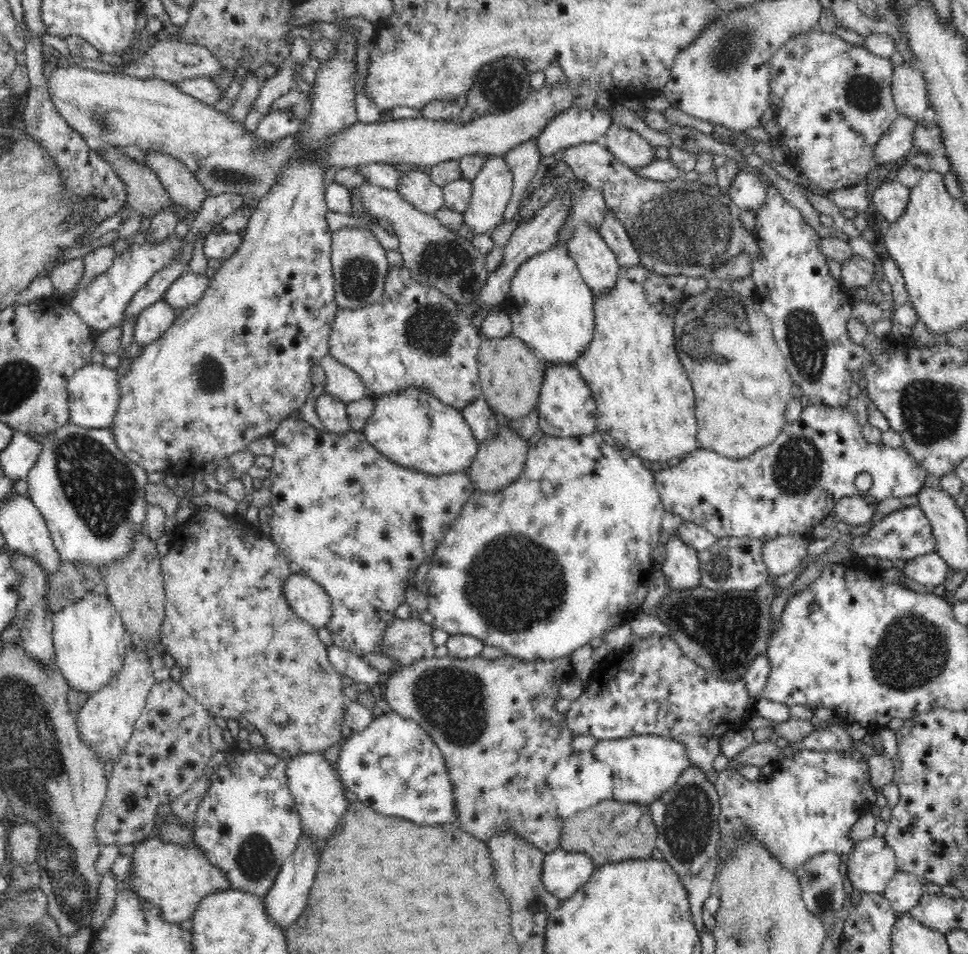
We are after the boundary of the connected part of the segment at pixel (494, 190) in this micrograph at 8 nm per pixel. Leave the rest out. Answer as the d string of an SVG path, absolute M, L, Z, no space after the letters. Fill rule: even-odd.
M490 157L471 181L472 196L463 219L475 236L491 232L503 222L513 192L513 174L501 157Z

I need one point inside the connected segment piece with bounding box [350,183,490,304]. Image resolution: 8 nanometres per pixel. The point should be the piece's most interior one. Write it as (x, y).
(437, 256)

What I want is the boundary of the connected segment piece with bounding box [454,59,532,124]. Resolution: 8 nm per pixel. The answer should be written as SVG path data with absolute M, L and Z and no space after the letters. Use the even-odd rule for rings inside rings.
M503 59L498 63L484 66L477 75L473 88L467 93L467 105L457 114L457 122L468 124L486 114L498 114L522 104L529 98L531 76L524 68L524 62L518 59Z

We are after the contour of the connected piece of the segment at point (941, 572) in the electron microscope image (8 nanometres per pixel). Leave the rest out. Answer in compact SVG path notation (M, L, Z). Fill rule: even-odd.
M936 552L906 561L903 569L906 577L926 585L927 590L934 593L942 589L949 572L950 567Z

